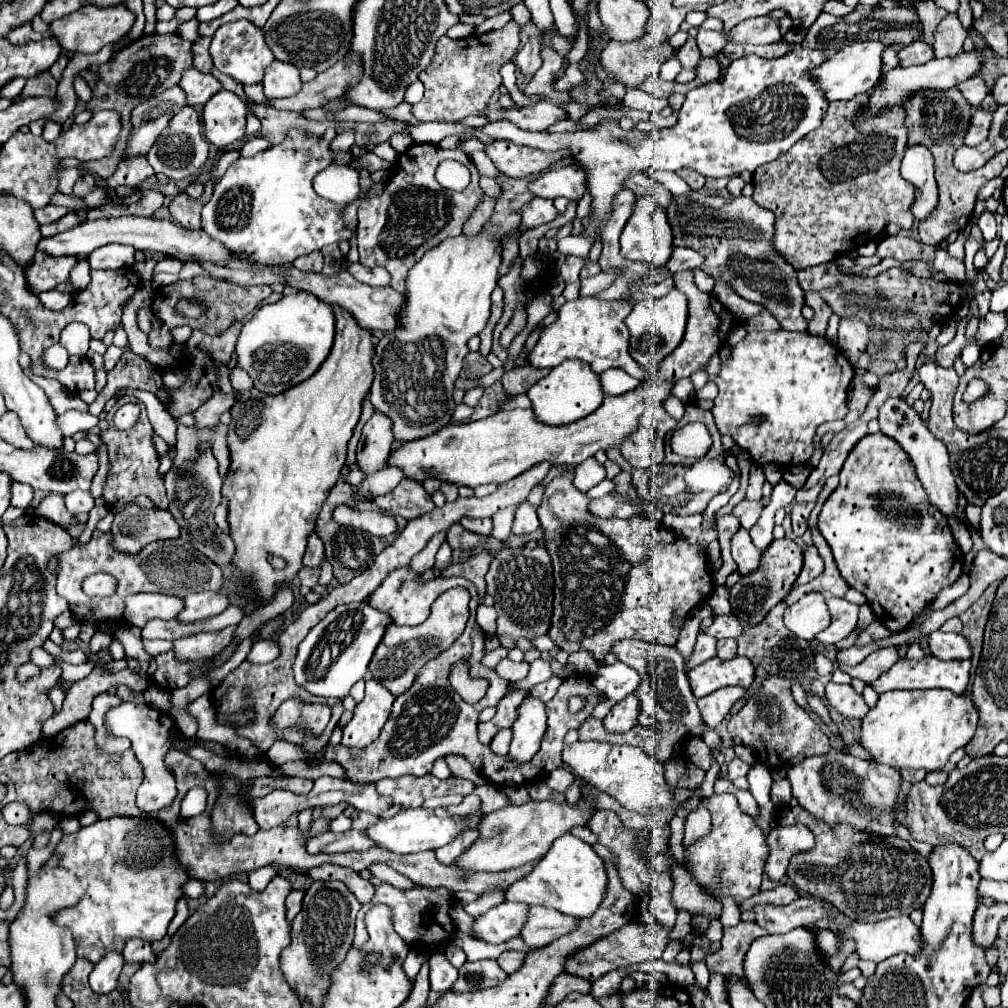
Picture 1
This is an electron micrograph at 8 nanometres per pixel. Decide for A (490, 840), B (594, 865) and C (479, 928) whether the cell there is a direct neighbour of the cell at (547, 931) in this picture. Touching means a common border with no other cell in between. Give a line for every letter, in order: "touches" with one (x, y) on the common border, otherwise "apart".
A: apart
B: touches (556, 909)
C: touches (526, 919)

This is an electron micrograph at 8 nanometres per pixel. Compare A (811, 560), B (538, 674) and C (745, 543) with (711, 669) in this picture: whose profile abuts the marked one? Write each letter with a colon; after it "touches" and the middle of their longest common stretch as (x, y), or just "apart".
A: apart
B: apart
C: apart

